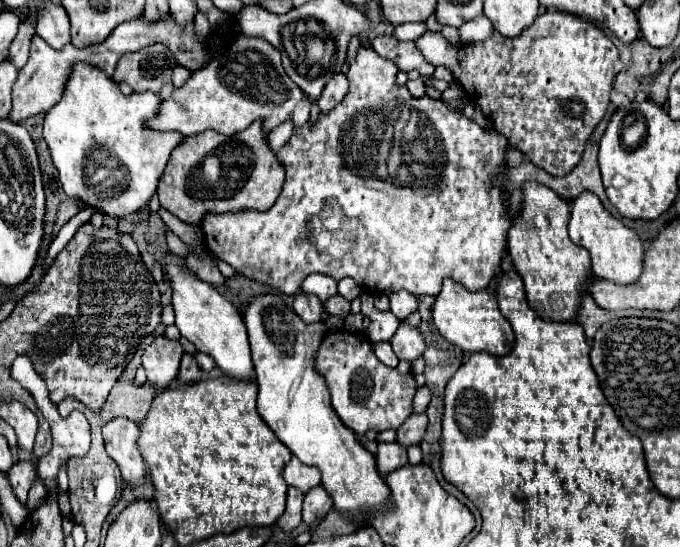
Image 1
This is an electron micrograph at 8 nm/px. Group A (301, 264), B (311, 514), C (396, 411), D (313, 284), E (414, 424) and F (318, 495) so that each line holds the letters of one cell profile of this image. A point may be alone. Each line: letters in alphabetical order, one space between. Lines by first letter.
A
B F
C
D
E

